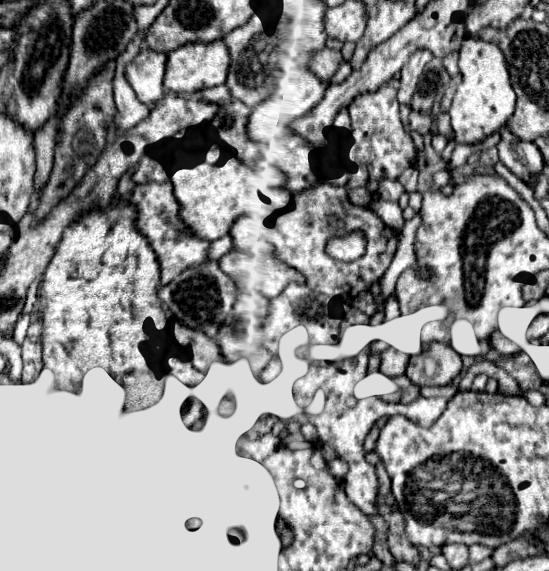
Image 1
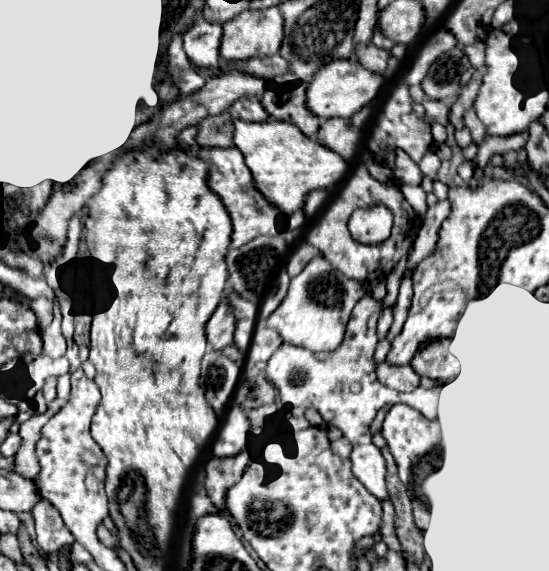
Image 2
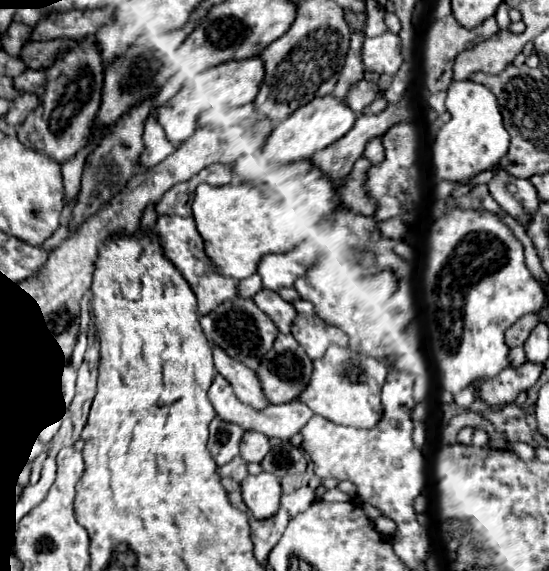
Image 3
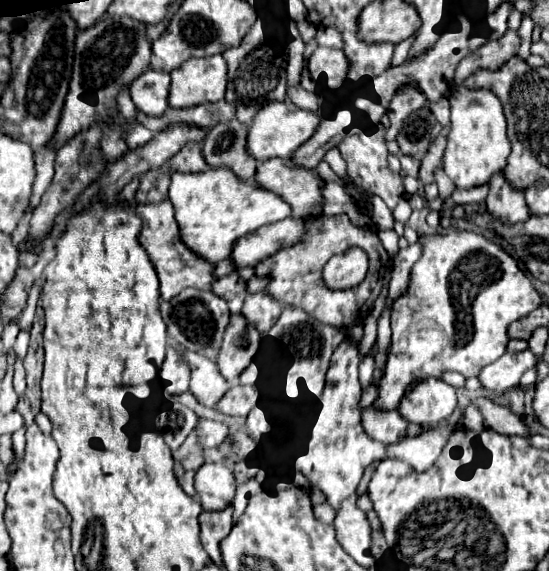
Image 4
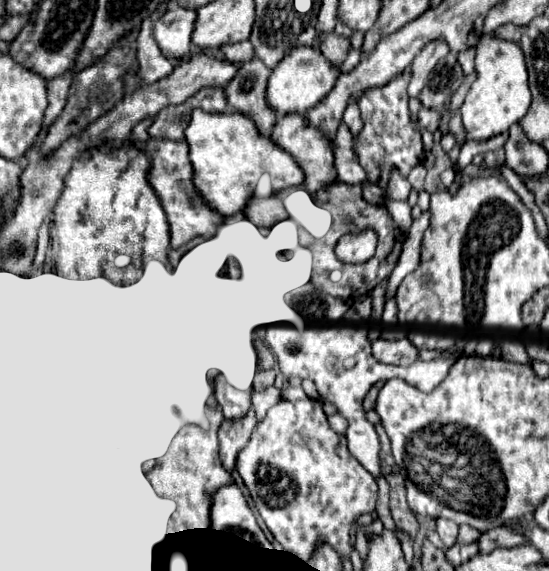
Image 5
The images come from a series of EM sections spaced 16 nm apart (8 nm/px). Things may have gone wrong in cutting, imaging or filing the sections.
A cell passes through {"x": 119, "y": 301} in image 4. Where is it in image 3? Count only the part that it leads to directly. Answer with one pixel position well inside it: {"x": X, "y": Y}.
{"x": 175, "y": 560}

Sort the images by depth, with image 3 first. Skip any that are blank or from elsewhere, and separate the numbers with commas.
3, 1, 5, 2, 4

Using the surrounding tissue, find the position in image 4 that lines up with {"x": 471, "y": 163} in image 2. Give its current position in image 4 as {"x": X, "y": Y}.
{"x": 437, "y": 213}

